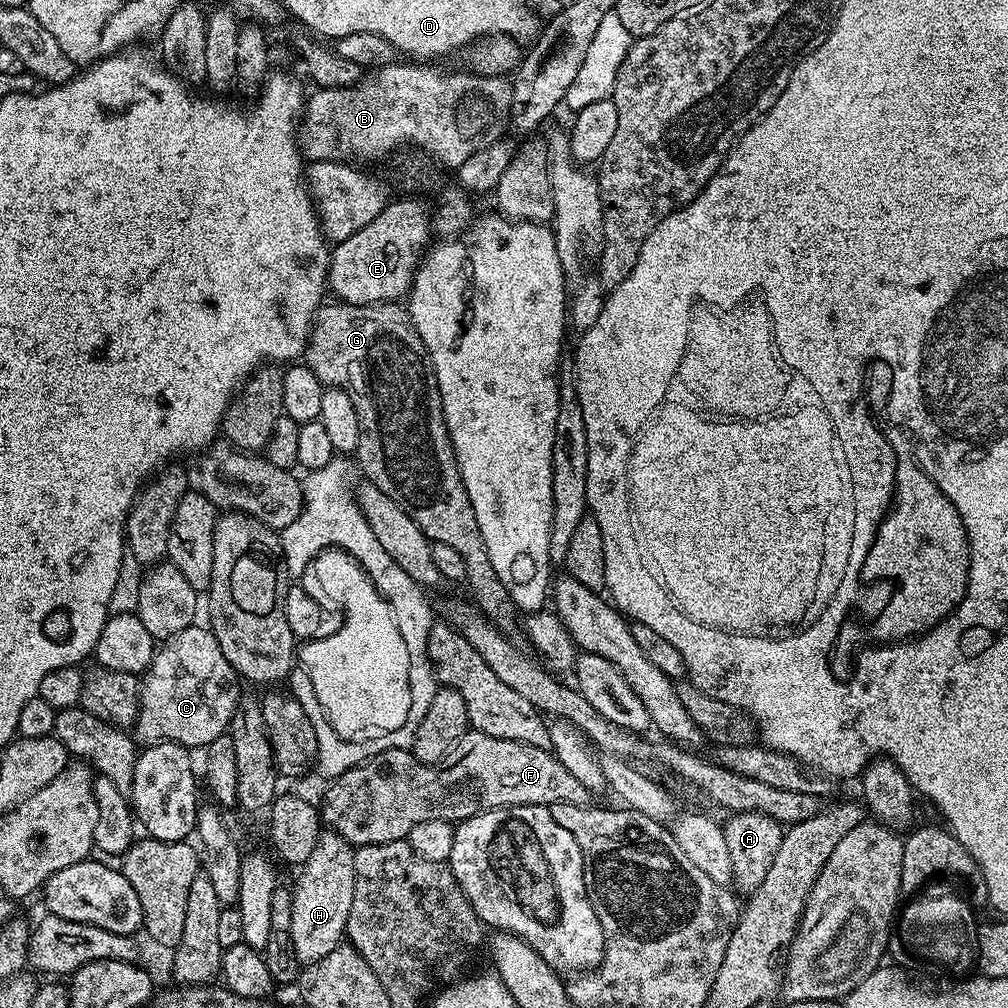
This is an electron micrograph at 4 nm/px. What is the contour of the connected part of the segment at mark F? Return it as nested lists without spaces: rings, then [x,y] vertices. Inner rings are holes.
[[[465,732],[456,745],[438,764],[418,762],[416,755],[407,748],[391,748],[374,754],[356,767],[346,770],[346,774],[335,777],[324,792],[324,804],[319,805],[323,823],[331,831],[337,832],[345,842],[353,846],[366,844],[388,844],[403,840],[418,826],[418,822],[446,820],[459,822],[468,820],[495,808],[513,808],[527,804],[554,806],[558,802],[585,804],[590,794],[562,762],[549,749],[530,746],[522,742],[510,742],[506,738],[490,738],[490,734]]]

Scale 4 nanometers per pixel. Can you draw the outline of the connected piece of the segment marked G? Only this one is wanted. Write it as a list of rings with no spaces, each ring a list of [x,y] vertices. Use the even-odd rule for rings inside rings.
[[[396,302],[366,306],[325,303],[312,321],[306,363],[329,389],[341,388],[356,411],[356,428],[360,433],[356,436],[355,463],[358,468],[360,463],[363,479],[378,486],[386,498],[394,498],[394,502],[398,502],[398,506],[414,518],[433,544],[445,544],[462,554],[466,562],[466,588],[472,591],[475,607],[497,628],[508,630],[512,619],[518,616],[518,609],[510,594],[506,594],[502,578],[494,574],[490,554],[486,554],[486,542],[482,542],[482,530],[478,530],[478,518],[474,518],[474,506],[470,506],[470,494],[466,494],[452,439],[444,421],[436,371],[407,307]]]

